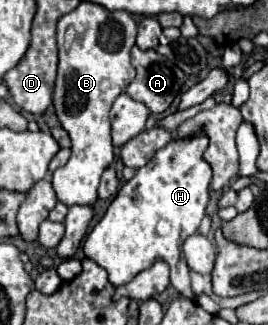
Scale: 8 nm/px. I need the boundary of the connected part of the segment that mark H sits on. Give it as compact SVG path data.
M204 135L170 141L164 149L154 153L154 157L140 167L130 181L122 185L104 217L88 233L84 253L108 271L108 281L114 287L126 285L134 275L162 259L170 265L172 287L180 295L196 299L190 287L190 269L186 267L186 261L180 261L180 253L184 239L198 233L210 197L208 185L212 169L202 159L206 147L208 137Z

